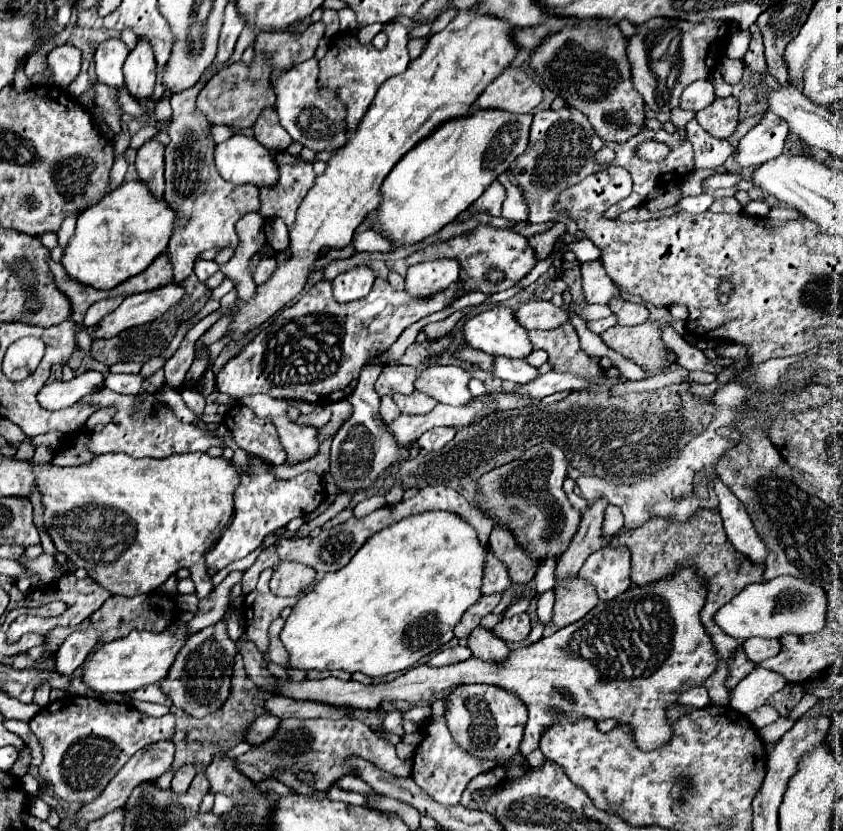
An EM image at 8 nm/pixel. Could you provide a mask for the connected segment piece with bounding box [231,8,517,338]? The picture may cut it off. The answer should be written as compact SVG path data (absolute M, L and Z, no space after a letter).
M477 8L457 12L445 30L433 34L421 56L411 60L403 74L393 76L379 88L363 124L359 124L343 148L333 152L327 170L317 176L289 230L291 260L277 264L273 276L257 286L253 300L235 302L231 336L241 338L291 302L307 282L319 250L347 246L367 212L379 206L381 200L377 200L377 190L401 156L445 120L465 116L479 98L479 92L483 92L515 56L517 44L511 36L511 24L497 16L477 12Z

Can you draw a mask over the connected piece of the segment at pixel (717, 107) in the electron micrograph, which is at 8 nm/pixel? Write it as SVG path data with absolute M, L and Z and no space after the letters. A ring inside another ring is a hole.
M717 98L713 104L709 104L705 110L699 110L695 114L701 128L705 128L715 138L729 138L737 126L739 116L739 102L729 98Z

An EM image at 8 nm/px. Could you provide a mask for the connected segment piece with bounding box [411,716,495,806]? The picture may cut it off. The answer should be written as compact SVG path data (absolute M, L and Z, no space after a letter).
M445 716L437 718L437 720L435 718L425 720L421 726L421 734L423 734L423 740L413 754L413 774L411 776L425 792L429 792L431 798L435 798L443 806L459 804L461 794L467 788L467 784L471 782L471 778L475 778L481 772L487 772L495 766L489 760L481 762L481 760L473 758L471 754L463 752L459 746L453 746L453 738L449 734Z

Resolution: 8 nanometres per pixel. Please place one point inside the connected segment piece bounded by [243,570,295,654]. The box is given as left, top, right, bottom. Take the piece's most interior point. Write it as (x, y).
(260, 611)

